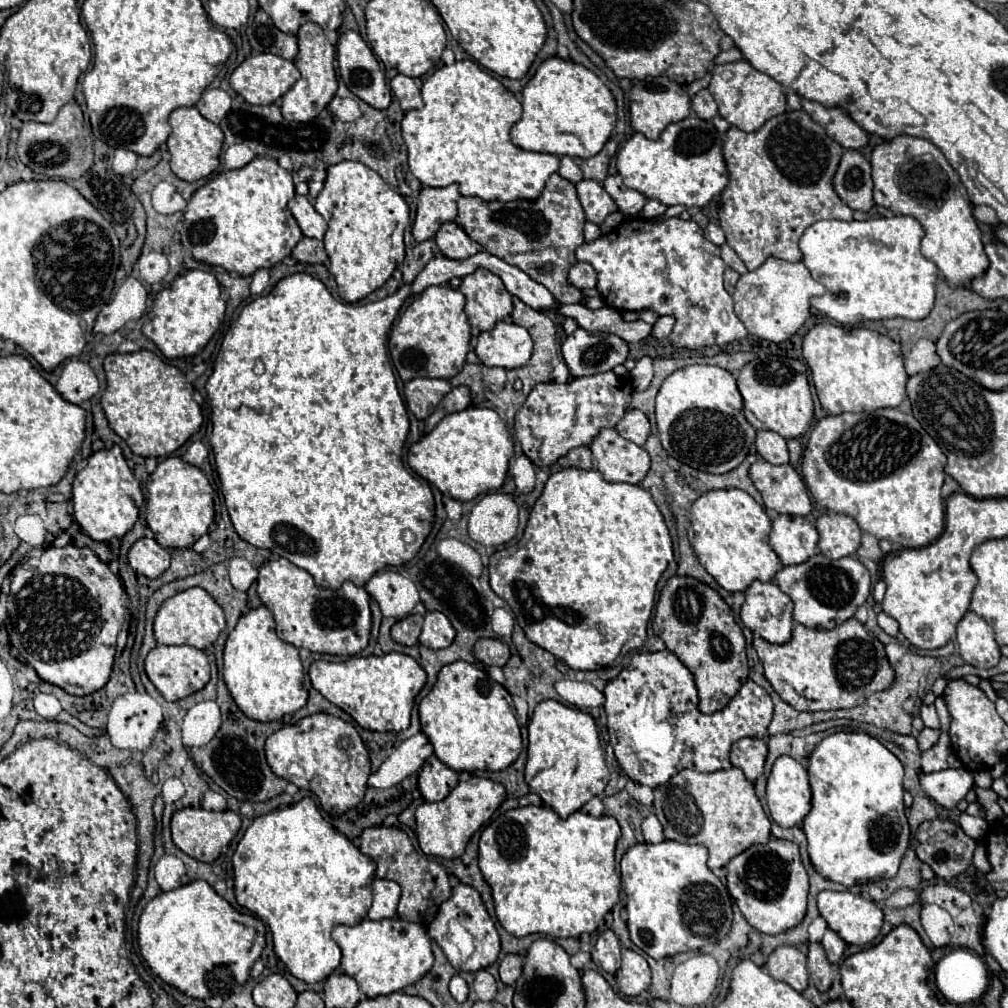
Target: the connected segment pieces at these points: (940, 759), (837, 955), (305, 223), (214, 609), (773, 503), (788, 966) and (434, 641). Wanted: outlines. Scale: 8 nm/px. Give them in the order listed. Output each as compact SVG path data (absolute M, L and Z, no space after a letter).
M943 696L935 698L935 708L937 708L937 714L941 718L941 738L933 748L929 748L927 752L921 754L921 772L923 774L945 770L947 768L947 756L949 756L949 750L951 750L951 740L949 740L951 718L949 718L947 704L945 704Z
M827 930L825 936L823 936L823 948L827 952L827 958L831 964L837 964L845 952L845 942L833 932L833 930Z
M295 196L289 202L289 210L293 214L293 218L297 220L303 236L311 236L317 240L323 240L325 232L327 232L327 222L323 220L323 216L313 208L313 204L307 200L307 196Z
M189 588L181 594L175 594L173 598L167 598L155 616L157 644L167 644L167 646L189 642L189 646L205 650L217 640L223 628L225 628L223 610L203 588Z
M757 460L751 466L751 478L767 508L795 516L807 516L811 512L807 488L791 464L773 466L765 460Z
M779 946L767 960L767 972L793 990L803 992L807 988L807 956L799 952L795 946Z
M427 612L423 622L423 632L419 636L419 644L427 648L447 648L455 638L455 630L445 614L441 612Z

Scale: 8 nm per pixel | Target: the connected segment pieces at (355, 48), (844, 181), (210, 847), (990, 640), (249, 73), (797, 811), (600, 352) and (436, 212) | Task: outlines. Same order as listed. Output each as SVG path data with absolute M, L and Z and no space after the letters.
M345 30L339 34L339 42L337 42L337 62L339 62L339 74L343 78L343 82L347 84L347 88L359 96L363 102L367 102L373 108L387 108L391 102L391 90L387 86L385 74L375 58L375 54L371 52L371 48L365 44L365 40L361 38L361 34L357 30Z
M847 150L841 158L837 174L833 178L833 186L839 198L851 208L869 212L873 202L873 180L871 180L871 164L869 160L857 152Z
M183 808L183 810L177 810L171 818L173 842L187 856L201 860L201 862L217 860L221 854L221 848L227 846L237 836L239 828L241 828L241 818L239 818L239 814L235 814L231 810L213 812L213 810L205 810L205 808Z
M967 612L959 622L957 646L961 658L975 668L993 668L999 664L1001 652L993 628L975 612Z
M263 52L245 58L245 62L235 68L229 82L249 104L265 106L277 102L297 80L299 70L293 62Z
M793 758L775 760L767 780L767 806L771 818L781 828L793 828L803 822L811 808L811 788L807 770Z
M577 328L561 346L563 358L573 376L591 376L609 372L617 364L623 364L629 354L629 346L617 334L599 334Z
M451 184L445 188L423 188L417 198L417 216L413 222L413 238L417 242L431 240L441 224L455 220L459 186Z

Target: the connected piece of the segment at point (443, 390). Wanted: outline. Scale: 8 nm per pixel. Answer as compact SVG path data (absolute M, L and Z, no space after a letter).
M415 378L405 384L405 402L409 410L419 418L425 420L433 408L441 402L441 398L451 390L449 380L437 378Z

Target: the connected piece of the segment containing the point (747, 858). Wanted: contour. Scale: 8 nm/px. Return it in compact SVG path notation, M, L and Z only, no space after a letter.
M771 836L767 844L755 844L755 846L747 848L745 852L741 852L739 856L735 856L727 864L727 888L729 888L731 896L735 898L739 910L747 918L747 922L763 934L781 934L781 932L797 926L805 918L809 880L807 880L807 872L799 858L799 848L789 840L779 840L779 838Z

